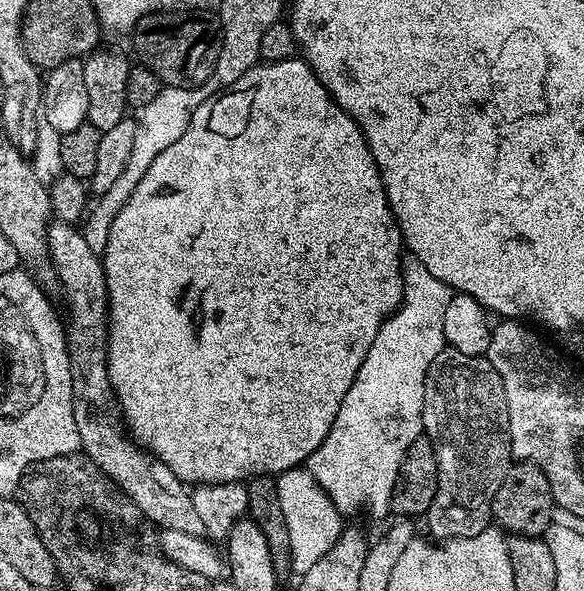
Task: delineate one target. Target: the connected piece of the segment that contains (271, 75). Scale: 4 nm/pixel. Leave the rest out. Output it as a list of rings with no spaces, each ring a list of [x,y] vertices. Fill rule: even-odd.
[[[302,58],[296,60],[276,60],[273,64],[257,63],[255,68],[246,70],[238,82],[227,85],[223,90],[217,91],[216,95],[202,102],[198,110],[194,110],[194,118],[190,126],[186,126],[186,134],[178,138],[178,142],[170,142],[162,154],[150,162],[150,170],[142,174],[142,182],[134,186],[134,194],[118,210],[118,218],[110,226],[110,238],[106,242],[106,250],[102,254],[104,261],[104,273],[108,283],[108,377],[112,383],[112,389],[116,392],[116,399],[120,402],[120,415],[132,437],[142,448],[148,449],[152,455],[158,457],[174,474],[189,486],[201,484],[225,484],[235,480],[247,482],[253,476],[275,477],[282,472],[289,472],[292,468],[299,468],[310,458],[312,454],[322,445],[323,439],[330,433],[330,428],[338,415],[339,406],[350,390],[362,366],[366,354],[370,354],[370,346],[374,346],[374,338],[378,330],[384,325],[384,321],[396,311],[404,297],[404,270],[400,252],[405,251],[404,241],[400,239],[400,227],[394,218],[394,214],[388,205],[384,183],[380,177],[378,166],[374,162],[374,154],[366,142],[364,132],[338,106],[338,102],[326,90],[326,86],[314,74],[314,70]]]

